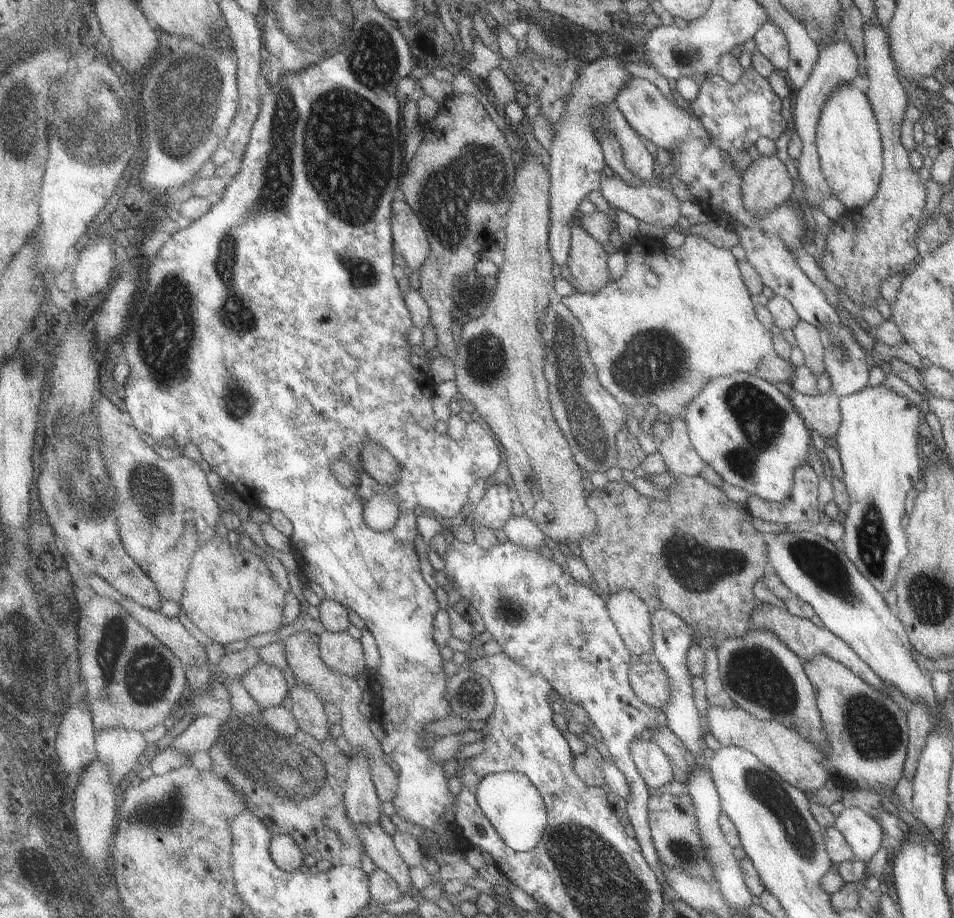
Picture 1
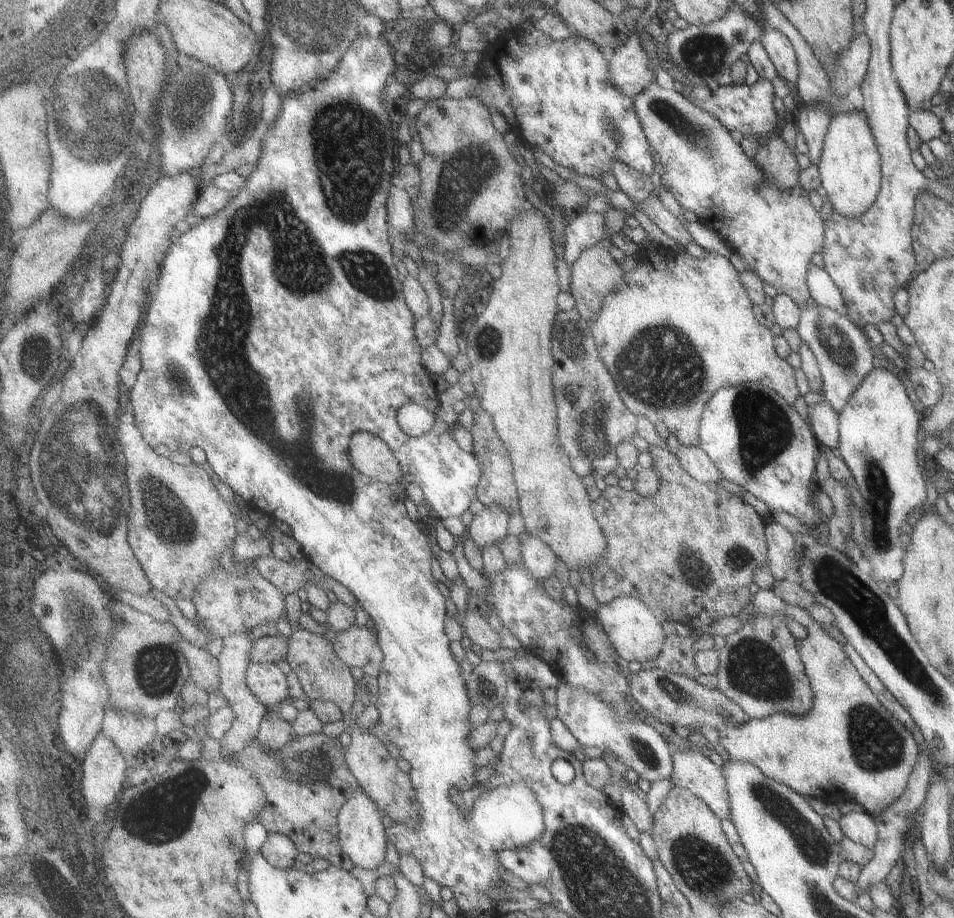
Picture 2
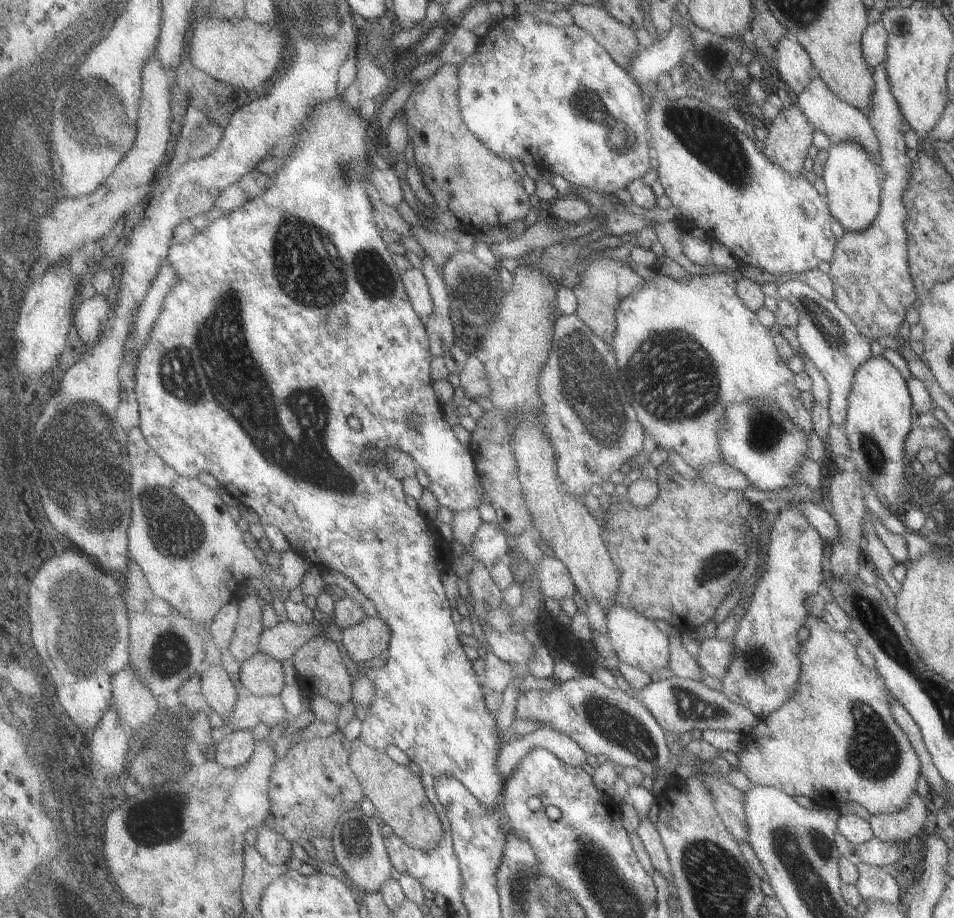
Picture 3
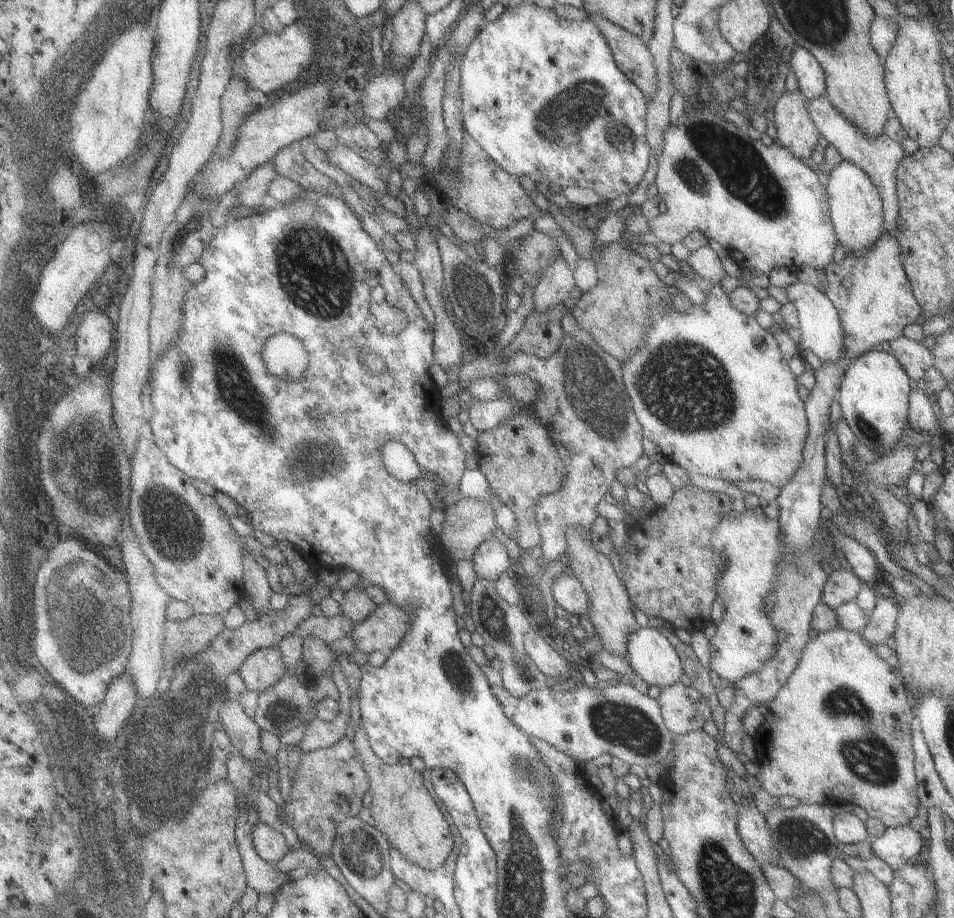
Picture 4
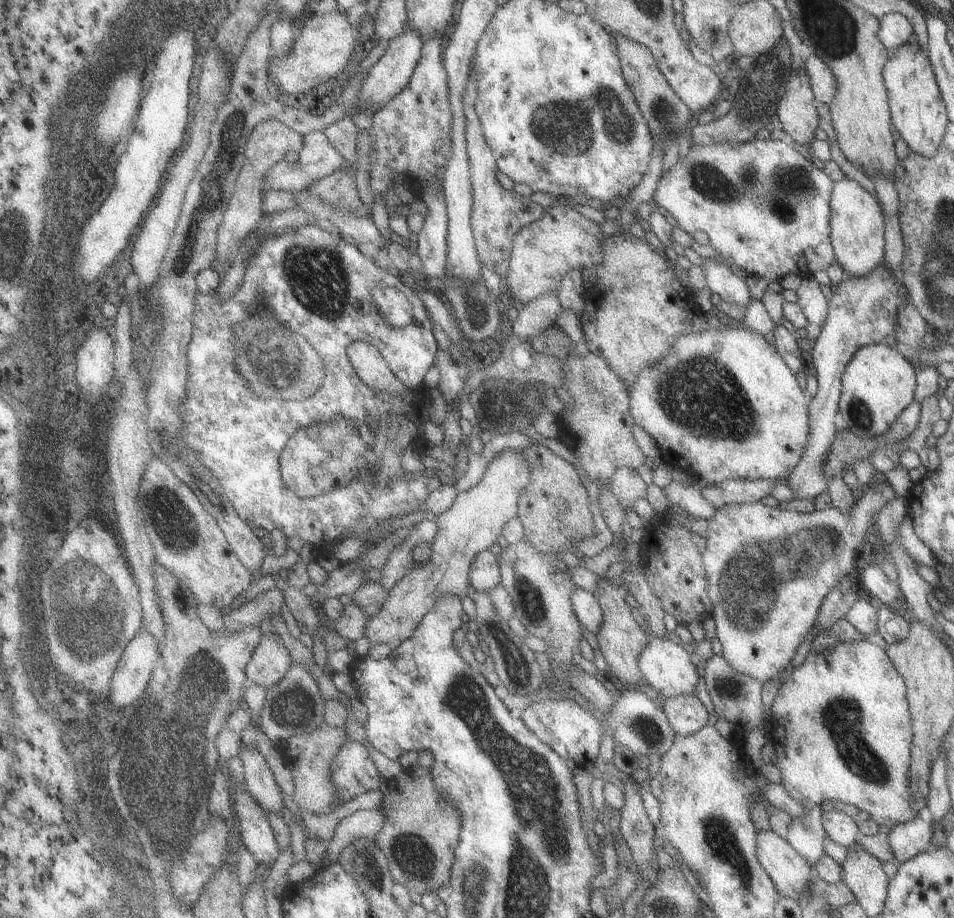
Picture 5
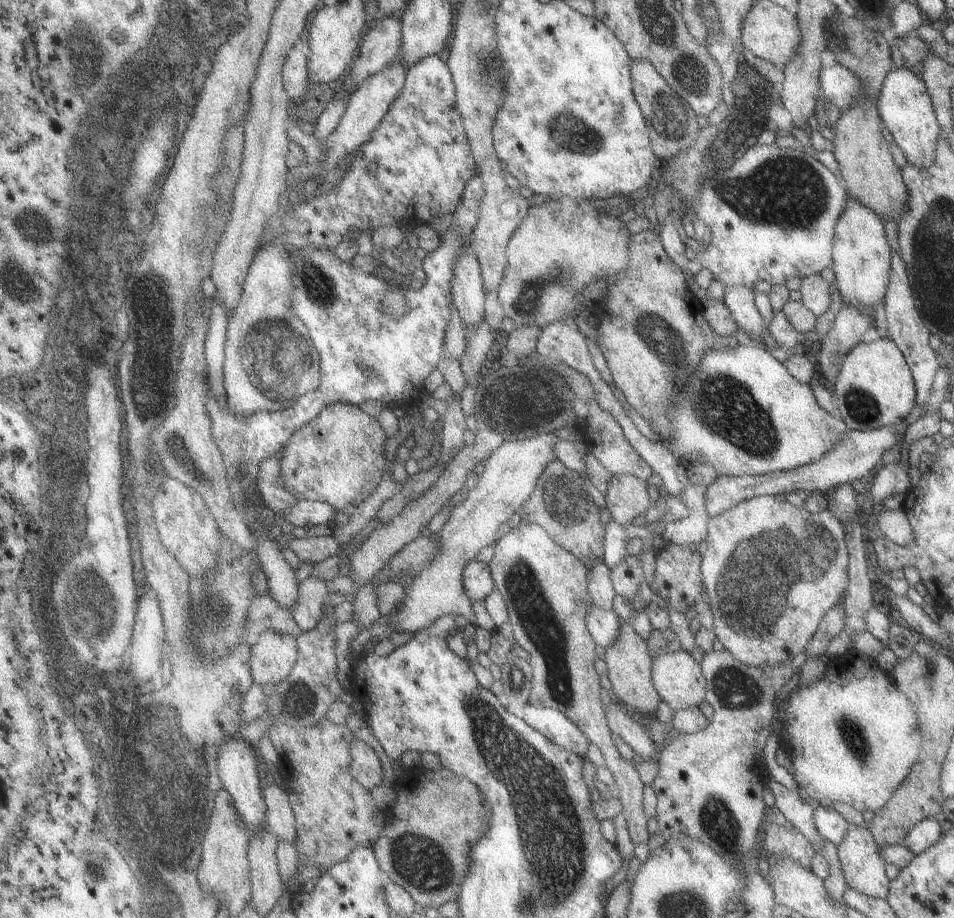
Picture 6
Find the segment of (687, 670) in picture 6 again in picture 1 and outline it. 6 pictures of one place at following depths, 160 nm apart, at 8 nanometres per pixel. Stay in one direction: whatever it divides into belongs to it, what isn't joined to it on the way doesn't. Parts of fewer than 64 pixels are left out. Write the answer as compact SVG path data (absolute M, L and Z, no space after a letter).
M627 590L611 595L606 603L608 604L608 611L612 621L619 629L629 652L637 656L641 656L645 652L651 654L654 649L654 630L652 627L652 611L649 605L636 592Z

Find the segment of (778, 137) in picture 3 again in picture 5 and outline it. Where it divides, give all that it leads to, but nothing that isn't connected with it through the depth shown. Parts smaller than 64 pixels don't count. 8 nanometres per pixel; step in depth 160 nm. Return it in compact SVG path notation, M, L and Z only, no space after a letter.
M790 66L790 75L788 76L787 82L785 82L785 94L780 98L775 112L782 122L783 130L788 141L795 141L804 145L813 140L813 133L817 128L817 111L815 108L818 104L811 92L808 74L804 68L801 67L793 71Z

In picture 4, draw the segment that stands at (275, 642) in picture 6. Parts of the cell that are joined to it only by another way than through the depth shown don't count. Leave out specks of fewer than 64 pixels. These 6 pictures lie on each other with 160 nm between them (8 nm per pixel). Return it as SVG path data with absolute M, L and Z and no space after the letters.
M277 646L263 647L248 656L237 674L247 689L257 694L276 685L287 675L281 650Z

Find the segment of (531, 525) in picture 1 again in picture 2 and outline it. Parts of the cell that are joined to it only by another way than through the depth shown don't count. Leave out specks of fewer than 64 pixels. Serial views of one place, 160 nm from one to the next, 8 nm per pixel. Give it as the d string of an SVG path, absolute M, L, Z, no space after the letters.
M528 531L519 535L522 545L523 566L541 583L557 572L559 557L539 536Z

